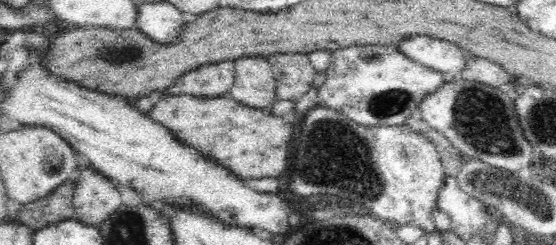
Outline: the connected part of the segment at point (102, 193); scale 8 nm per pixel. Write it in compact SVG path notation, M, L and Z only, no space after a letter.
M91 166L88 169L80 170L81 177L76 182L73 198L75 218L84 225L99 227L118 207L123 205L122 195L120 195L118 189L112 185L110 178L96 171L94 167Z

